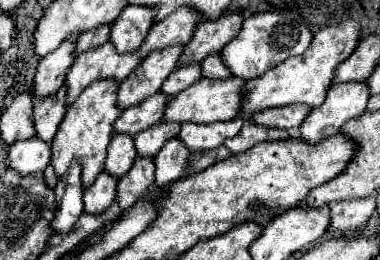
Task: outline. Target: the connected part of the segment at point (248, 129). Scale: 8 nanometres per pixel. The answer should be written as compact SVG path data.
M245 121L241 133L229 141L225 141L225 145L233 151L233 153L243 153L249 147L263 143L263 141L273 141L273 139L287 139L289 133L283 129L265 129L265 125L253 125L251 121Z

